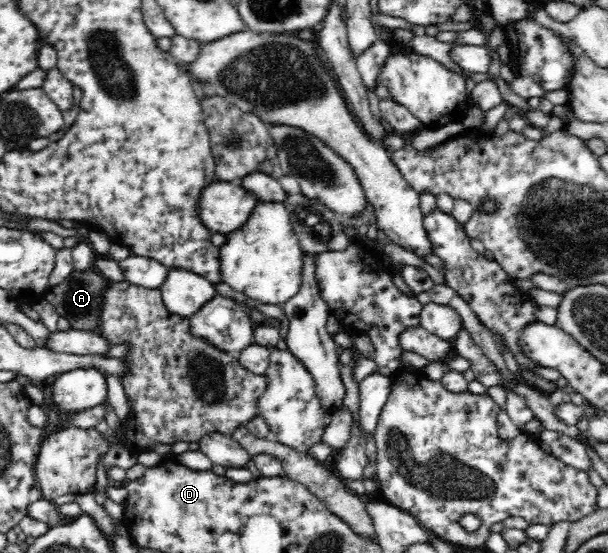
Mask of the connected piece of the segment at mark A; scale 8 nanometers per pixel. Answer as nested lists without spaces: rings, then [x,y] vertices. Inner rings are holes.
[[[95,266],[82,270],[74,267],[61,283],[49,287],[45,292],[45,299],[57,310],[60,318],[67,319],[70,329],[97,332],[103,317],[105,291],[110,285],[111,282]]]

